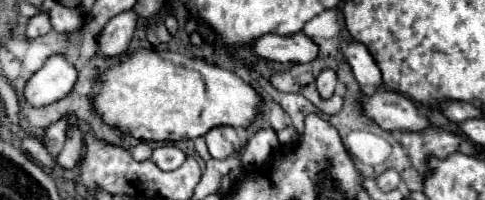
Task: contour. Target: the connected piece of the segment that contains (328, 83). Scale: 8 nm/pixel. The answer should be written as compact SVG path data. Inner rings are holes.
M323 69L317 77L317 89L321 93L323 99L331 97L333 95L333 89L335 89L335 83L337 83L337 75L333 69Z

